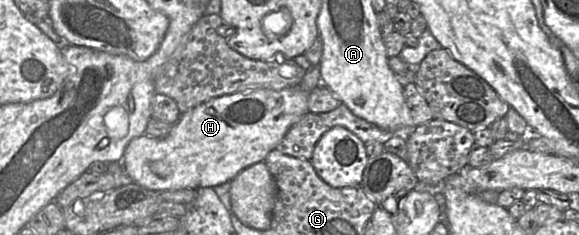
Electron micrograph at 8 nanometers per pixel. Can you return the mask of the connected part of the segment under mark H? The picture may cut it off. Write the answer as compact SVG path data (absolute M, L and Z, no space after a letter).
M300 86L281 90L255 89L213 98L183 113L164 138L147 134L132 139L127 145L122 167L134 183L153 191L199 189L231 182L245 168L263 162L274 150L287 131L309 111L309 93Z

